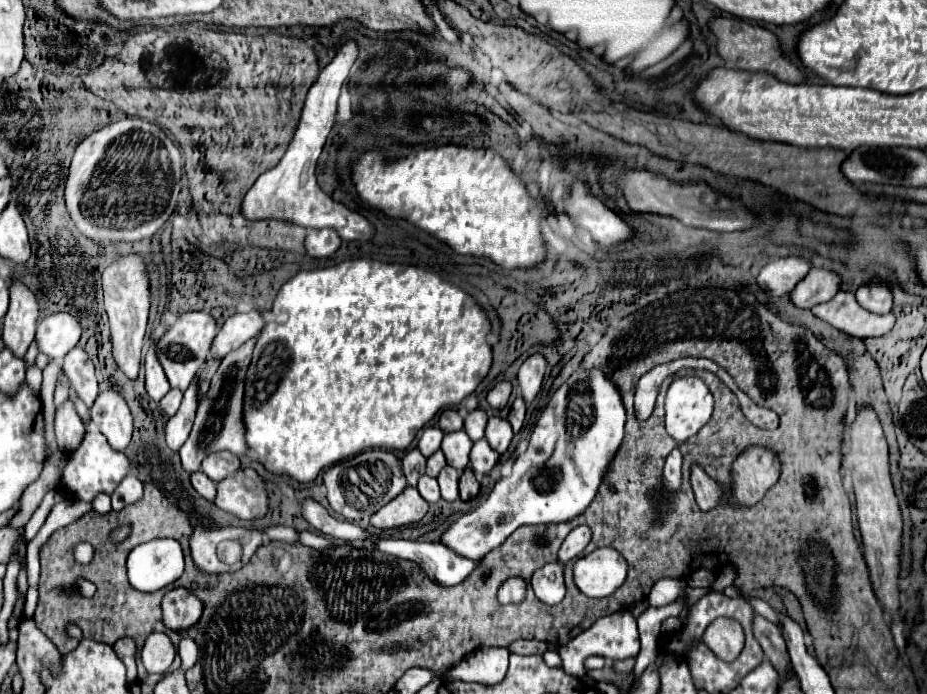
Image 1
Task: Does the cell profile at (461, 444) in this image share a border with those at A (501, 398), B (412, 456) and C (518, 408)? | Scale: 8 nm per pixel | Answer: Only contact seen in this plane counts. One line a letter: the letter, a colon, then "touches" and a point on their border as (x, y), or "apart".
A: apart
B: apart
C: apart

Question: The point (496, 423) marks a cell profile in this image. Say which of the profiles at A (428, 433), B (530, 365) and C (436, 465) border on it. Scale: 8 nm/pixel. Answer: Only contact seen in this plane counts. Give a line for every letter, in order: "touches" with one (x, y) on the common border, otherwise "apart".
A: apart
B: apart
C: apart

